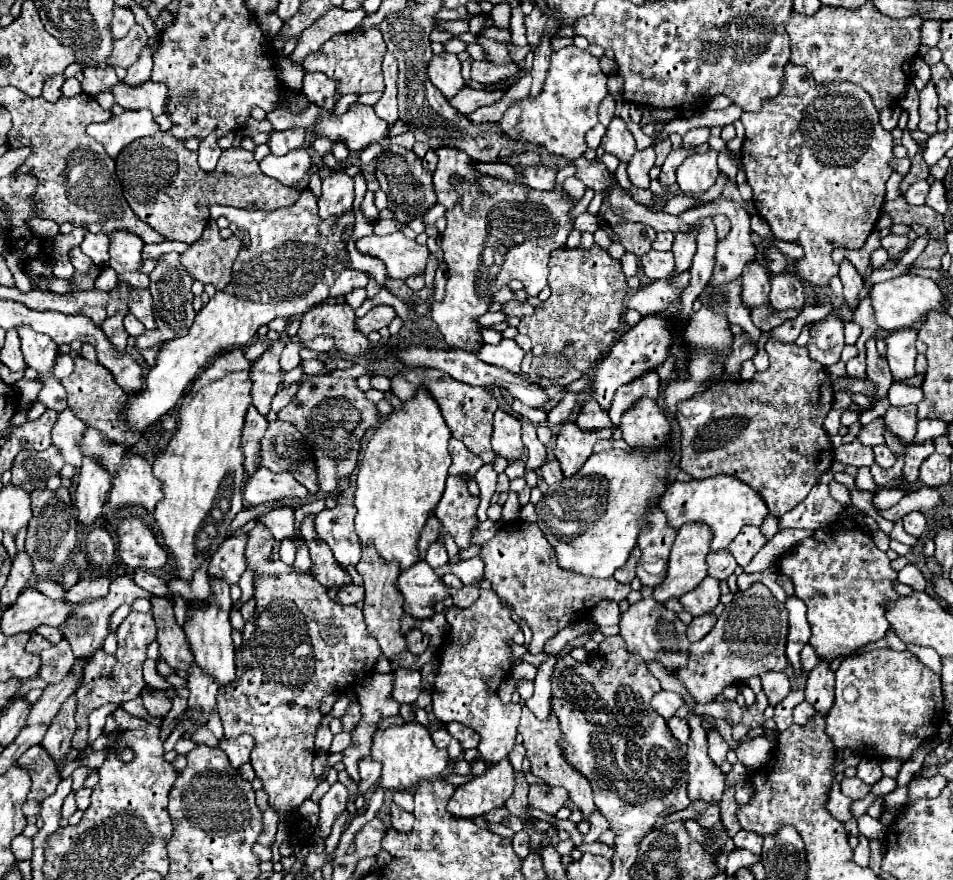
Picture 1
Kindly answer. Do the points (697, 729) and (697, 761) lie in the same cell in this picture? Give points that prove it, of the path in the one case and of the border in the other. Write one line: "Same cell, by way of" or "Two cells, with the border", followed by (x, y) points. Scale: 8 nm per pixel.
Same cell, by way of (698, 745)

